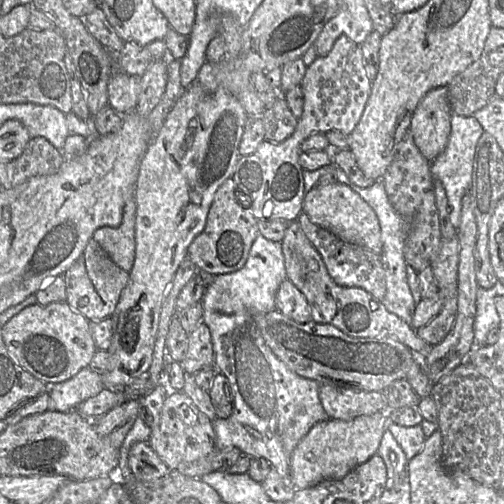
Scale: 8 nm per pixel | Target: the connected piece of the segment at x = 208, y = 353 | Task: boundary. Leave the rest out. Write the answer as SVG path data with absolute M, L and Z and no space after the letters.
M205 323L188 335L188 349L185 358L179 363L185 373L195 374L207 367L214 367L214 351L211 333Z

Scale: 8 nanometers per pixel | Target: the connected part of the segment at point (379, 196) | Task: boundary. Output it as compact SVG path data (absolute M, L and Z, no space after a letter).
M330 163L314 171L303 170L304 188L309 191L322 175L328 172L336 174L336 180L347 185L352 191L357 193L374 211L381 233L382 250L380 253L382 264L385 269L386 293L382 299L383 306L391 313L398 316L403 321L411 324L414 308L416 306L411 285L407 276L407 264L404 259L404 245L410 228L410 221L402 217L390 204L384 185L380 180L375 181L367 187L354 185L348 176L335 164Z

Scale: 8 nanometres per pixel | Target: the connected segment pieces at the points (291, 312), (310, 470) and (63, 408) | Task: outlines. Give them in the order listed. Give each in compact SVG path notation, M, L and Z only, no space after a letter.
M287 278L279 286L275 297L276 310L297 323L311 320L310 307L305 296Z
M386 413L354 419L327 419L314 425L295 447L290 458L290 480L295 490L309 488L325 480L340 480L372 457L388 423Z
M82 368L72 378L50 385L48 409L51 411L68 412L74 410L81 402L97 396L105 389L102 376Z

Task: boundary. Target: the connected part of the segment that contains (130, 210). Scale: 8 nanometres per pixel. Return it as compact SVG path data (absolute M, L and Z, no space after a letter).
M135 197L129 198L123 208L122 222L118 227L103 226L92 235L113 262L126 272L130 272L135 260Z

